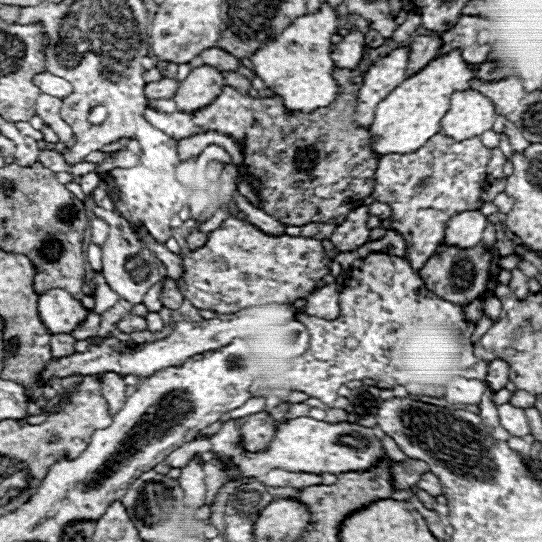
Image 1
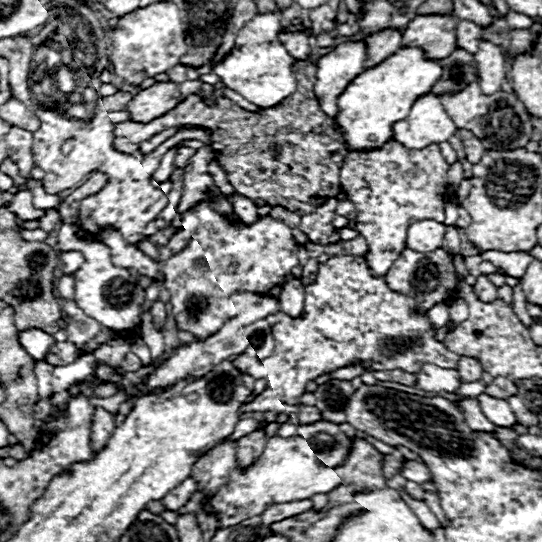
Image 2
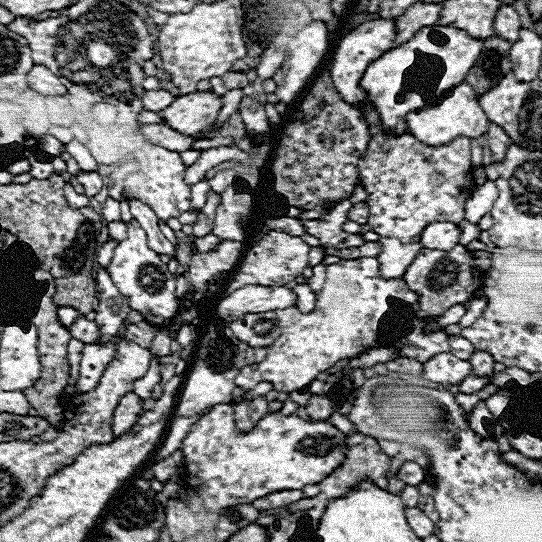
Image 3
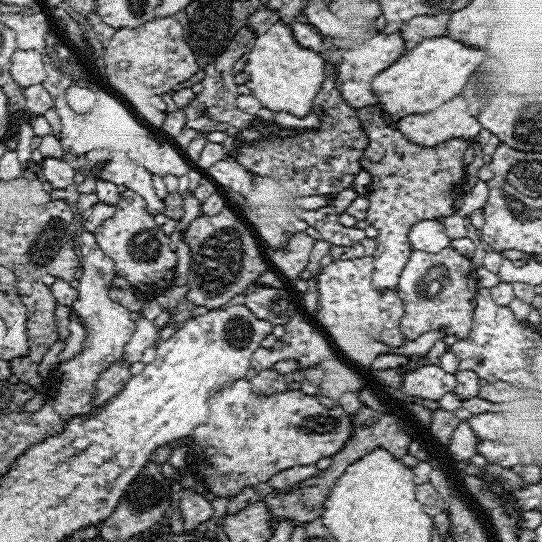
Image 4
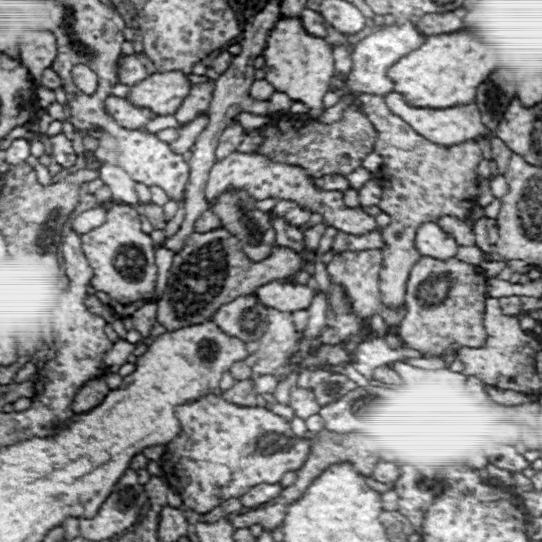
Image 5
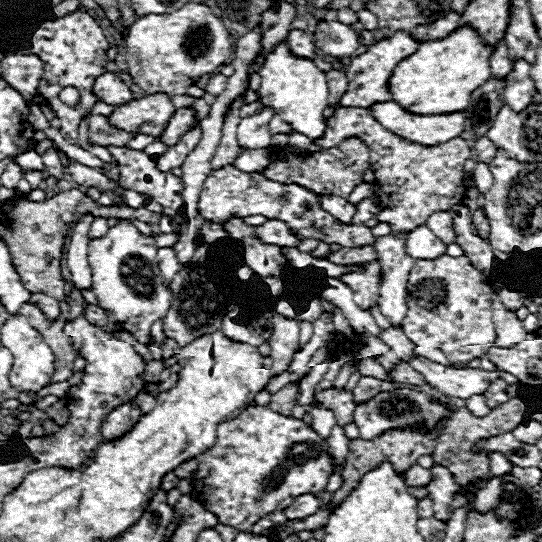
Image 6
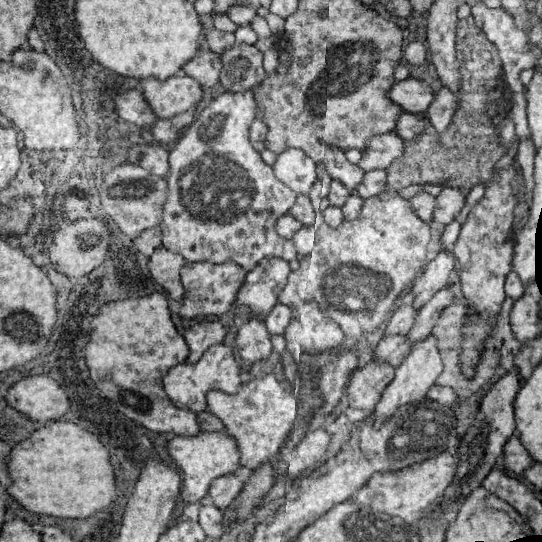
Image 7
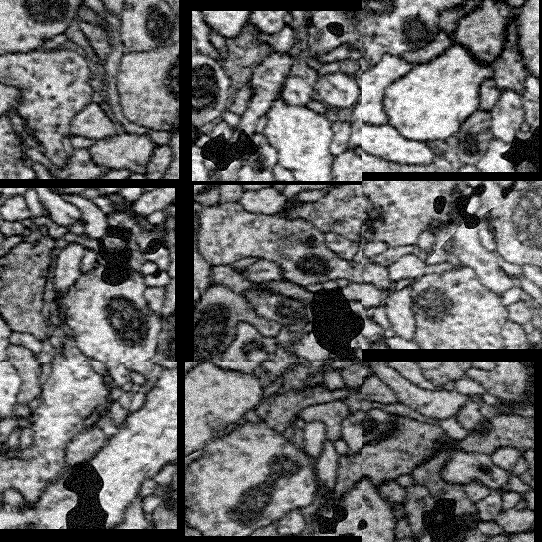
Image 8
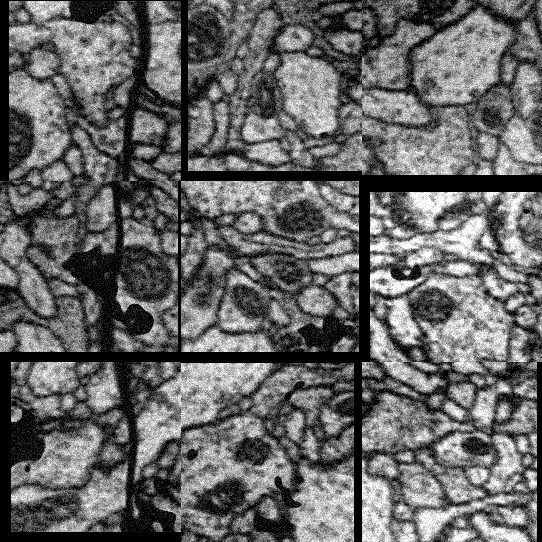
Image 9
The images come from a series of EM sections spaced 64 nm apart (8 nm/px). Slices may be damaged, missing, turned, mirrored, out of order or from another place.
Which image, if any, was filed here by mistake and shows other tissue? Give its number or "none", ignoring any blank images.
7

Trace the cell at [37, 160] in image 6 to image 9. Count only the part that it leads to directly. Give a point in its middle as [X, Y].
[58, 173]

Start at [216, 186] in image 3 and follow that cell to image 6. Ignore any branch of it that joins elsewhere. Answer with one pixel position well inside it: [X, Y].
[226, 155]

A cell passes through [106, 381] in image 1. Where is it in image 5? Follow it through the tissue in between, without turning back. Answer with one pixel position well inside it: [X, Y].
[92, 394]

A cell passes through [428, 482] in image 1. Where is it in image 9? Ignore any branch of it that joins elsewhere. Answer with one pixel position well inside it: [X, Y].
[379, 465]

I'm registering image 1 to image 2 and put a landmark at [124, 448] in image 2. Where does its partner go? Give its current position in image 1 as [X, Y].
[133, 415]

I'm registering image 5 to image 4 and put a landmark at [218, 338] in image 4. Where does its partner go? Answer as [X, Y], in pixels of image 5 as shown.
[187, 354]

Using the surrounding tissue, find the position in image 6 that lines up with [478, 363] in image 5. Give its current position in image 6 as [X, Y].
[505, 360]

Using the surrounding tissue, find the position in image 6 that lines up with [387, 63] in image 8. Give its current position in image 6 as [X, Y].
[399, 37]

